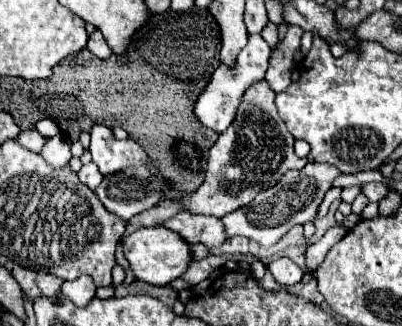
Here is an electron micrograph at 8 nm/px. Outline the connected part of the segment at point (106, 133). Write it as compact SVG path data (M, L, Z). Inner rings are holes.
M93 125L89 153L101 175L115 175L129 167L149 167L151 163L139 143L135 143L133 139L119 141L113 137L111 129L103 125Z

